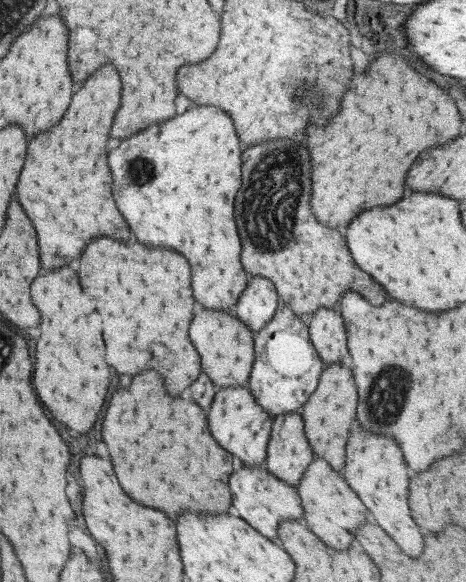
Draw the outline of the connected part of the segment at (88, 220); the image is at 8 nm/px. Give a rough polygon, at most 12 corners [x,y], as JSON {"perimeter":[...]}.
{"perimeter":[[100,66],[28,142],[16,200],[42,272],[128,240],[106,140],[120,80]]}

